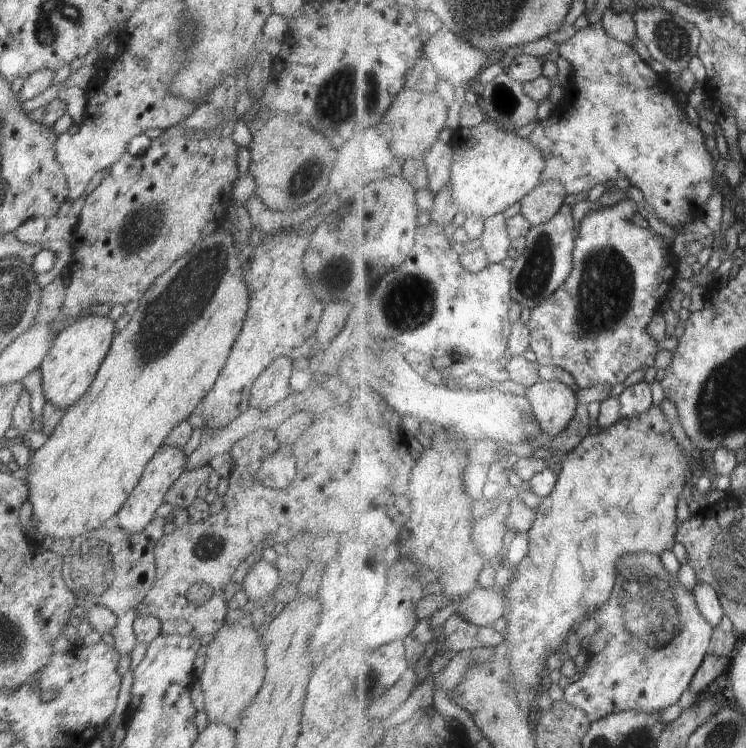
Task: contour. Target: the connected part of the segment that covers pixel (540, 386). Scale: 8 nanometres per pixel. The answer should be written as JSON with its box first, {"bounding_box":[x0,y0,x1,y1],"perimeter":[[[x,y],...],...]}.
{"bounding_box":[526,380,578,439],"perimeter":[[[560,380],[538,381],[526,396],[535,408],[546,439],[560,436],[577,417],[578,392]]]}

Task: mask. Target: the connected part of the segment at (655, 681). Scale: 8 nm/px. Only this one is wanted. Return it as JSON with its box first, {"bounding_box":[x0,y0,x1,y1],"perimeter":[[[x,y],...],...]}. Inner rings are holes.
{"bounding_box":[564,552,715,723],"perimeter":[[[644,552],[640,558],[626,558],[626,566],[622,566],[622,582],[618,582],[610,606],[600,610],[596,618],[602,622],[602,630],[596,634],[596,642],[592,638],[594,652],[588,651],[588,668],[581,679],[565,688],[564,695],[570,704],[584,708],[593,723],[616,712],[642,710],[652,714],[668,710],[682,700],[711,653],[715,627],[702,614],[695,592],[687,590],[679,578],[666,570],[662,555]]]}

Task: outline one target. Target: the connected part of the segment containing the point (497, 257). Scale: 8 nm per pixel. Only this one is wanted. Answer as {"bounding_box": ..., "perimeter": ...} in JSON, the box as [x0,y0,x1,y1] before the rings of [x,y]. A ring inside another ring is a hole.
{"bounding_box":[481,212,512,263],"perimeter":[[[503,212],[486,219],[481,244],[487,251],[491,263],[504,262],[512,248],[512,239],[509,234],[509,219]]]}

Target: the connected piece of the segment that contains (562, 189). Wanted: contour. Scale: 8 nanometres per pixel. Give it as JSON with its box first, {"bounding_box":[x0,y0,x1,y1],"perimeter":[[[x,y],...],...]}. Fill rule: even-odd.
{"bounding_box":[521,180,568,226],"perimeter":[[[556,180],[543,182],[522,202],[521,212],[533,226],[550,222],[565,206],[568,194],[564,182],[556,182]]]}

